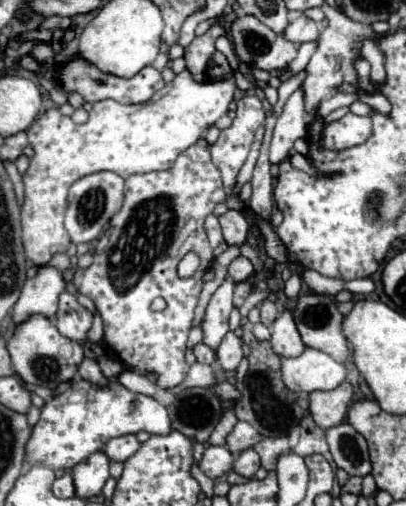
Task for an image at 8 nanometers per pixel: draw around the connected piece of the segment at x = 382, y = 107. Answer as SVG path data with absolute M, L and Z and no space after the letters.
M358 91L360 93L360 101L364 101L364 103L368 103L370 107L374 107L374 111L378 111L378 113L382 113L382 115L388 115L390 113L390 101L384 97L384 95L380 95L380 93L376 93L376 95L366 95L366 93L362 93L362 91Z

